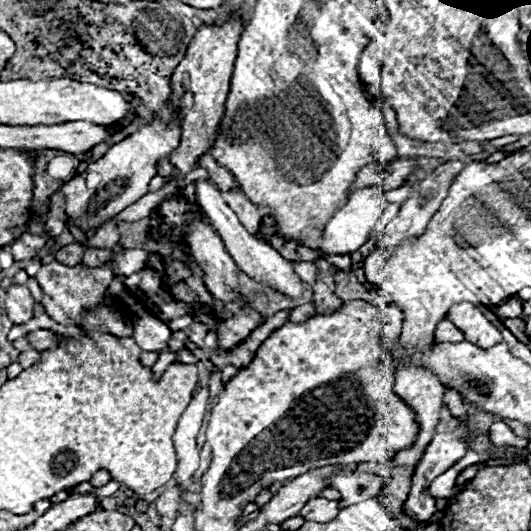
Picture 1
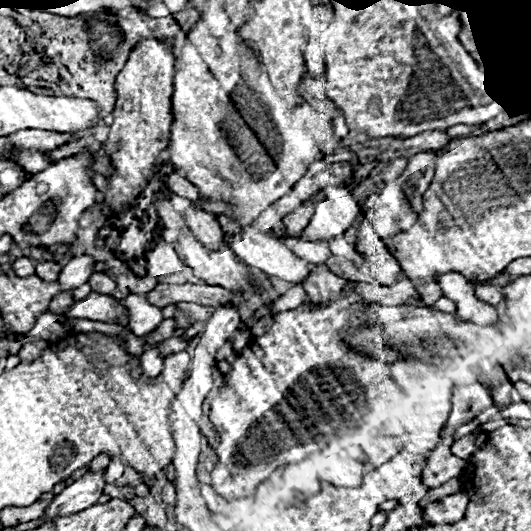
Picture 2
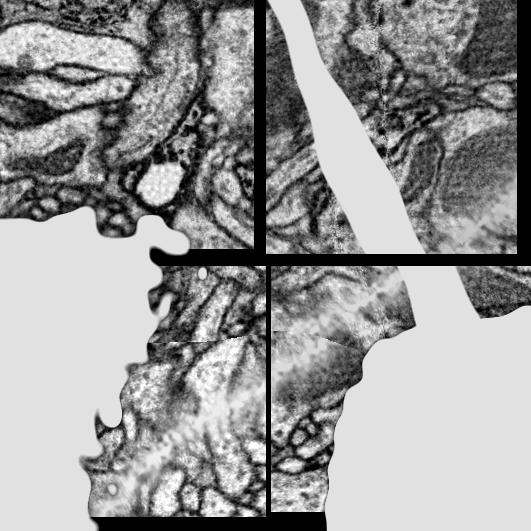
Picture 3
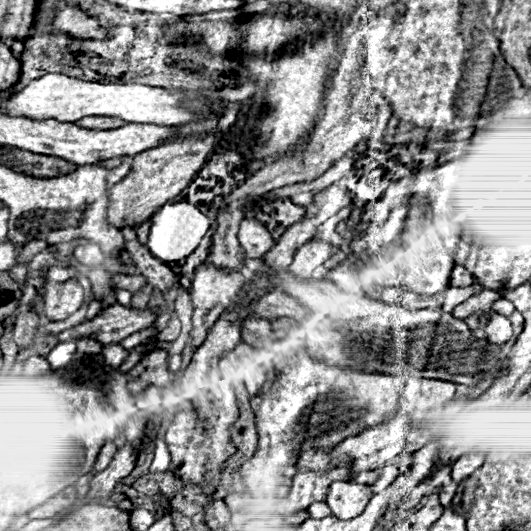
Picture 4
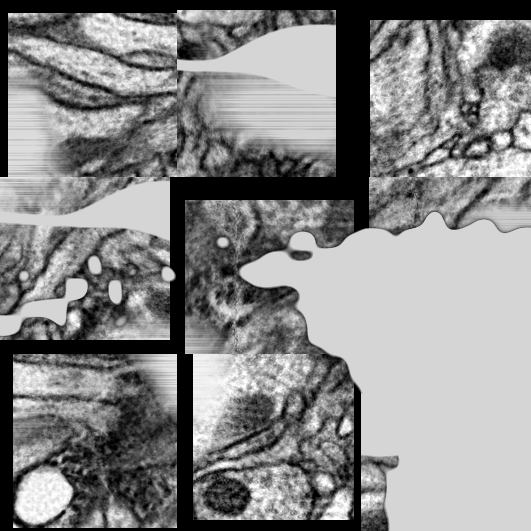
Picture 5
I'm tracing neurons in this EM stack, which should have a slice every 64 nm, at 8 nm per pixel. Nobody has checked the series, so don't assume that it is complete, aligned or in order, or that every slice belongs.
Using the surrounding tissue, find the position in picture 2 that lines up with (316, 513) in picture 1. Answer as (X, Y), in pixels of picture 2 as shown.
(336, 474)

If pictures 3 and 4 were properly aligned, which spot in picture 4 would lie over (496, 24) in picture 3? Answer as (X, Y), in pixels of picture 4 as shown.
(477, 72)

